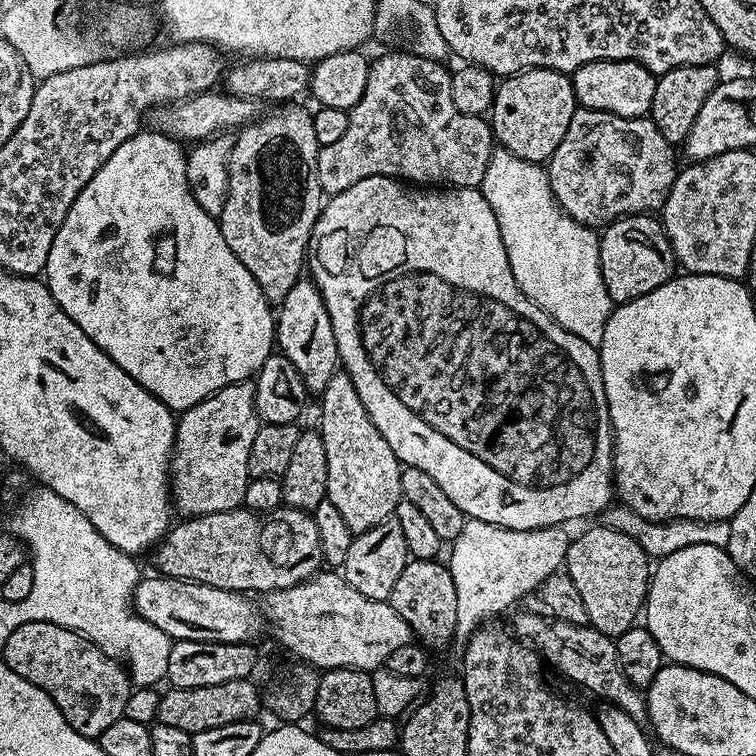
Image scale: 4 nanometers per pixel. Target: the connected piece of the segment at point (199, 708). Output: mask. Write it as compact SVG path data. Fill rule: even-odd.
M247 679L218 682L218 686L169 687L168 693L165 691L160 698L159 723L193 733L214 730L218 726L230 726L230 722L256 720L259 712L262 712L262 692L252 683L251 679Z

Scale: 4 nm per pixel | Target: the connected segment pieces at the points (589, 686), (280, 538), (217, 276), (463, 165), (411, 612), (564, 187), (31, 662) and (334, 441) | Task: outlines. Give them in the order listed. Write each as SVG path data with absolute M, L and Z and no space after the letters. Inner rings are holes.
M537 612L518 613L510 625L511 631L519 639L531 644L541 657L549 665L552 663L566 679L573 680L578 687L585 688L596 696L601 696L611 707L626 710L626 714L630 714L630 718L634 718L634 722L641 726L647 725L648 701L645 693L631 684L626 674L622 674L615 639L588 624L571 624L549 619L547 615Z
M243 506L234 510L222 510L218 514L202 514L201 516L190 516L179 521L181 524L173 523L168 531L164 533L164 537L160 539L160 543L155 545L156 552L156 568L155 571L162 576L170 578L178 578L179 580L189 580L190 582L198 582L206 586L218 586L222 590L230 590L231 592L242 592L245 594L267 594L277 592L283 588L290 586L298 586L304 580L308 580L311 576L321 571L324 564L324 555L322 554L322 542L318 538L318 526L314 526L314 518L310 512L303 512L297 508L289 508L281 506L271 509L269 512L253 512L249 508Z
M141 130L135 136L131 136L86 182L86 186L74 198L74 206L66 214L66 218L60 224L58 234L54 234L54 246L50 246L48 261L43 270L50 294L62 306L62 310L75 324L88 335L102 351L111 358L134 382L138 382L150 394L157 396L173 413L179 414L187 408L193 408L198 402L202 402L208 396L214 395L231 384L237 384L239 380L248 380L255 377L260 367L266 362L266 358L273 355L274 337L276 326L274 323L274 308L262 294L258 282L254 282L254 274L238 262L234 250L226 246L226 238L222 238L222 230L217 217L211 216L198 202L194 202L194 194L188 189L186 178L186 148L179 140L171 140L160 132Z
M411 50L388 52L371 61L366 90L347 111L346 134L338 142L323 145L318 154L316 169L321 193L341 192L371 176L391 176L416 186L479 188L494 151L492 126L483 115L471 116L454 106L452 72L444 67L441 61L422 58Z
M409 559L402 574L398 574L398 582L394 582L390 603L393 610L402 616L406 626L410 626L413 637L429 649L443 649L455 634L457 595L449 565L440 564L436 559Z
M577 107L566 138L546 162L552 197L570 218L589 226L607 226L622 216L663 209L678 171L672 152L673 144L662 138L662 130L648 116L626 118Z
M26 622L26 626L18 626L10 638L6 638L6 646L2 649L2 658L26 682L30 682L47 694L62 710L66 722L78 730L78 734L89 738L99 738L104 730L124 716L126 698L133 690L133 683L128 679L128 669L113 656L108 656L98 646L94 646L79 632L71 632L68 628L54 626L50 622Z
M338 370L334 378L326 384L326 390L319 393L320 425L318 431L324 438L326 446L326 474L328 475L328 501L337 507L342 514L342 522L354 534L370 530L370 526L378 526L378 522L389 519L401 502L402 482L400 481L401 463L390 450L390 442L378 434L378 426L370 422L370 414L366 414L366 406L362 406L362 398L358 398L358 390L347 372Z

